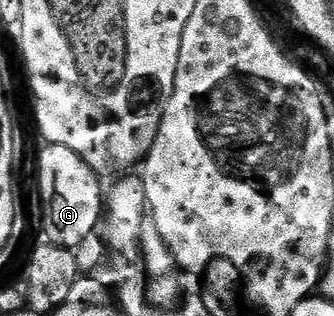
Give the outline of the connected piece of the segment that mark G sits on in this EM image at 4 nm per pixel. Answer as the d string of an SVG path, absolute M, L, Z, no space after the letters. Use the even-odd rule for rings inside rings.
M44 144L42 148L39 153L39 197L43 200L43 229L47 232L45 237L55 245L76 250L85 235L100 228L101 218L105 213L105 189L99 186L99 174L87 166L81 155L73 155L69 147Z

